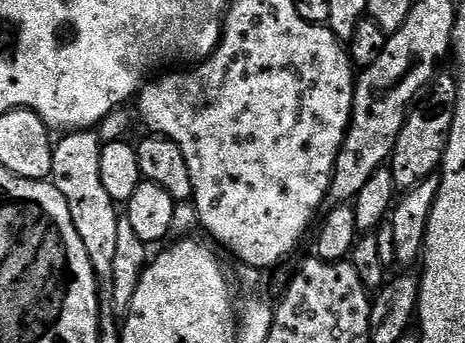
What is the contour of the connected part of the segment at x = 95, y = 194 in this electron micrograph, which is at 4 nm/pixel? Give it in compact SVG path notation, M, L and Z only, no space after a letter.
M72 130L61 140L55 141L52 150L52 174L50 182L66 198L66 206L70 206L70 218L74 222L74 230L78 230L78 238L82 238L82 246L86 246L86 254L90 258L90 266L95 270L101 281L111 281L114 274L114 254L117 253L118 222L121 213L116 212L117 201L106 194L106 186L102 186L102 162L100 161L100 149L102 140L96 137L92 130Z

